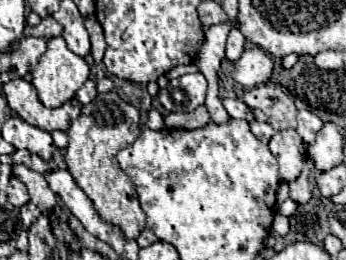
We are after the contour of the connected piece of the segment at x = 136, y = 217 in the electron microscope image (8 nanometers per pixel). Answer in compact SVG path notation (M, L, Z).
M116 92L98 94L90 104L82 108L82 114L72 120L68 128L68 148L66 148L66 166L76 184L86 192L92 200L98 216L120 228L126 240L136 240L144 230L146 216L140 208L134 184L120 170L116 154L118 150L130 146L140 134L140 112L124 102Z

